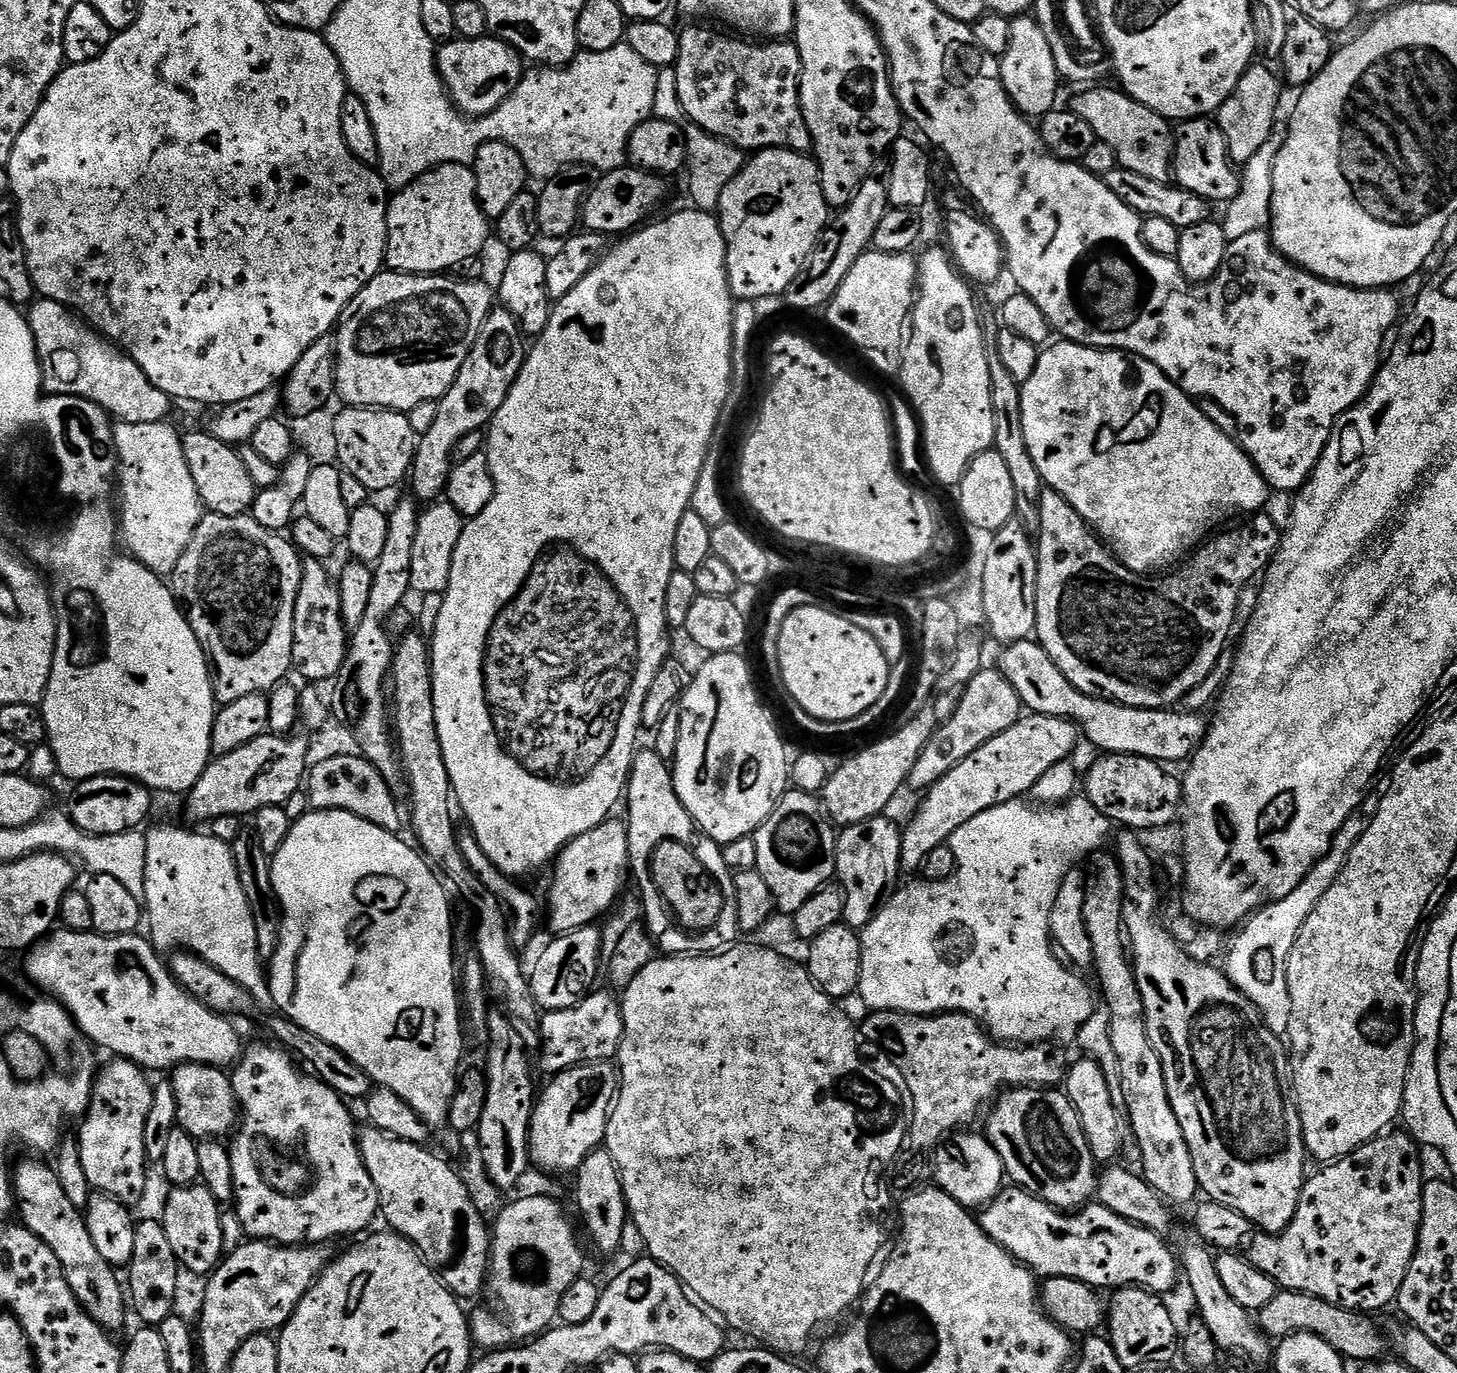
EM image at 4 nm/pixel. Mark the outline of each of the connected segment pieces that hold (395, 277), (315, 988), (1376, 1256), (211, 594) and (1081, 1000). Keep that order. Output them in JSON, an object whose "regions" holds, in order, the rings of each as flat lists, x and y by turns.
{"regions":[[[382,270,376,275,369,284,367,284,362,290,358,290,358,294,353,298,349,304,344,308,344,312,340,316,340,322,336,325,334,329,334,351,336,354,336,391,335,395,337,397,341,396,344,399,343,403,345,405,354,408,386,408,394,412,403,412,407,414,411,408,418,406,418,402,430,402,431,400,439,402,445,394,450,390,450,386,454,382,454,378,458,378,458,370,462,370,462,362,466,362,468,355,472,353,472,347,474,342,478,338,478,334,482,330,482,326,486,322,486,318,492,313,494,307,494,292,487,288,487,283,477,282,475,280,457,280,448,274,409,274,406,272,393,272,391,270]],[[312,810,309,816,304,816,301,820,297,819,292,825,290,834,286,838,286,842,282,842,282,846,277,850,275,856,271,857,272,862,272,881,274,882,274,890,276,896,280,900,280,941,276,944,276,952,272,955,272,959,266,968,266,979,270,986,270,994,274,998,276,1008,289,1020,298,1022,298,1026,302,1026,302,1030,310,1030,310,1034,314,1034,318,1038,322,1038,323,1042,329,1043,330,1046,336,1047,350,1060,356,1063,368,1075,373,1085,390,1090,394,1094,398,1094,398,1098,402,1098,402,1102,406,1102,406,1106,410,1106,418,1115,423,1118,429,1129,436,1128,447,1129,449,1127,448,1115,451,1110,452,1099,455,1098,458,1077,462,1072,460,1059,464,1056,464,1040,466,1041,466,1032,462,1027,462,996,458,991,458,960,452,957,452,908,448,905,448,896,444,893,445,885,442,883,441,877,437,875,427,859,411,843,407,844,401,837,394,832,387,832,378,826,374,826,370,822,366,822,362,818,358,818,349,812,334,812,331,810]],[[1401,1130,1389,1131,1387,1134,1381,1134,1368,1144,1363,1144,1358,1150,1354,1150,1349,1156,1342,1157,1341,1160,1328,1162,1323,1165,1321,1172,1316,1172,1307,1177,1304,1182,1304,1189,1300,1192,1298,1198,1298,1210,1290,1222,1290,1226,1279,1233,1278,1238,1256,1238,1253,1239,1250,1247,1247,1249,1246,1258,1255,1268,1262,1270,1275,1280,1281,1289,1290,1292,1305,1292,1314,1298,1322,1298,1334,1306,1350,1308,1353,1312,1363,1312,1365,1314,1376,1314,1379,1308,1384,1308,1388,1303,1395,1301,1400,1294,1400,1287,1410,1270,1410,1262,1416,1253,1416,1243,1420,1233,1420,1223,1422,1222,1422,1190,1426,1183,1424,1176,1424,1164,1420,1161,1421,1145,1413,1140,1407,1131]],[[208,512,200,519,194,534,190,538,190,546,178,558,178,566,172,571,170,587,172,595,177,601,186,605,188,624,194,630,198,642,204,647,204,654,208,657,210,671,212,673,212,689,216,695,217,705,223,706,230,702,238,702,238,698,246,698,246,694,268,694,277,684,285,679,287,672,293,671,292,651,294,650,294,606,298,602,298,590,302,582,301,553,296,551,295,544,287,535,266,530,266,526,258,526,258,522,250,514,243,516,227,516,226,514,214,514]],[[1083,794,1073,795,1071,800,1059,806,1027,808,1024,803,1023,799,1011,800,1002,806,994,806,978,814,978,818,970,818,966,826,958,826,958,830,950,841,956,859,956,872,953,876,945,880,924,880,919,882,920,884,906,885,905,883,899,890,893,891,887,903,877,912,876,917,859,933,860,987,858,996,864,999,868,1010,909,1012,915,1016,935,1016,941,1012,964,1012,982,1024,989,1036,1013,1046,1065,1042,1064,1040,1075,1041,1078,1030,1082,1030,1082,1022,1086,1022,1086,1018,1090,1018,1090,1014,1096,1011,1098,1000,1094,992,1094,997,1092,997,1091,990,1075,976,1077,973,1071,967,1064,968,1065,961,1054,951,1050,914,1054,910,1054,902,1058,898,1066,874,1080,866,1087,856,1095,857,1101,851,1099,848,1107,842,1108,835,1110,835,1109,840,1113,835,1114,825,1106,818,1106,814,1102,814,1102,810,1098,810,1098,806,1094,806,1094,802,1090,802]]]}

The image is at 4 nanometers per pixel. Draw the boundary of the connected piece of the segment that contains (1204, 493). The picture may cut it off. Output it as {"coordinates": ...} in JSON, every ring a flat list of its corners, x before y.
{"coordinates":[[1071,342,1059,343,1053,343,1041,351,1038,366,1034,366,1034,374,1030,374,1030,378,1020,390,1022,430,1026,430,1026,446,1030,450,1030,458,1034,458,1034,466,1038,466,1038,474,1042,474,1045,485,1062,494,1062,498,1066,498,1066,502,1074,506,1074,510,1088,523,1088,527,1104,541,1105,545,1110,546,1120,563,1127,566,1131,572,1163,573,1179,565,1186,554,1191,553,1209,533,1221,527,1219,524,1223,520,1228,520,1231,516,1240,516,1243,512,1261,511,1259,508,1267,502,1270,489,1264,481,1263,474,1256,468,1256,463,1244,453,1244,449,1235,439,1224,434,1203,413,1199,403,1193,397,1187,396,1169,376,1162,374,1158,366,1143,360,1140,356,1127,356,1119,350,1088,348,1085,344]]}

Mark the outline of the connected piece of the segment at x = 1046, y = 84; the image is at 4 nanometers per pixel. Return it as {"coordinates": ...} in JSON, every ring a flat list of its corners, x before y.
{"coordinates":[[1021,14,1012,20,1010,50,1006,50,999,61,1000,80,1012,100,1012,105,1021,114,1029,118,1039,118,1057,107,1056,95,1060,92,1062,77,1056,69,1054,54,1050,54,1050,42,1046,42,1046,34,1042,34,1038,22,1031,15]]}

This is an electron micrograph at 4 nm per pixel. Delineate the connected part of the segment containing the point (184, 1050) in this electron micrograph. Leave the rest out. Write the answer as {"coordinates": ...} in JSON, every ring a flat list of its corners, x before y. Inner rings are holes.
{"coordinates":[[95,930,53,931,40,943,32,945,27,953,27,979,35,987,59,1000,89,1041,97,1049,109,1048,113,1057,133,1060,145,1070,171,1070,178,1064,213,1064,223,1069,235,1065,242,1055,240,1036,232,1025,235,1023,219,1012,212,1012,200,1000,188,995,172,975,169,965,160,961,163,960,161,953,152,947,151,939,141,936,102,936]]}

